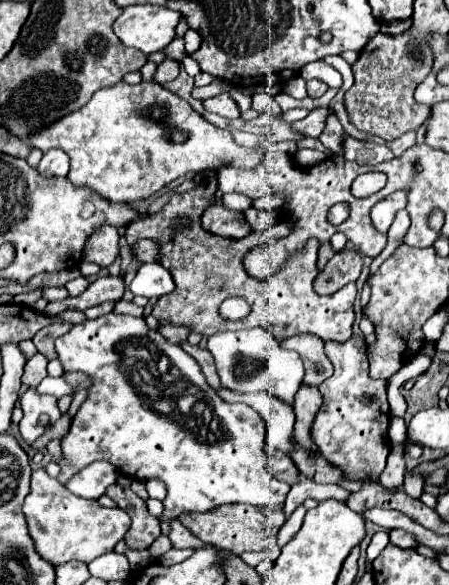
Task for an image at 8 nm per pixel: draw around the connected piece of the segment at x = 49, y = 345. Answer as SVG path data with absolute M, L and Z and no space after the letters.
M55 323L55 325L49 325L49 327L41 329L41 331L33 337L33 343L37 345L39 353L43 353L43 355L51 361L51 359L57 357L55 347L53 347L55 339L61 337L61 335L65 335L69 329L71 329L71 325L67 325L67 323Z

